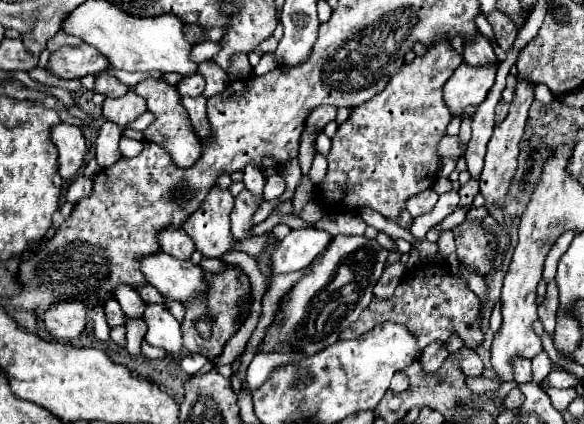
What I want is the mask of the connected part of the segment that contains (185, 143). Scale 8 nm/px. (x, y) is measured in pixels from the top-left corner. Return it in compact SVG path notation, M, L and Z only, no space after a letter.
M146 79L142 83L138 83L134 87L134 91L146 99L146 105L148 105L148 111L154 115L154 121L142 131L144 133L144 139L146 141L152 141L152 143L158 143L162 145L176 167L182 167L182 169L188 169L194 165L194 161L198 161L202 157L202 143L200 139L196 137L192 125L190 125L190 119L188 119L188 113L186 109L182 107L180 103L180 93L174 85L166 83L164 79L158 81L158 79Z

